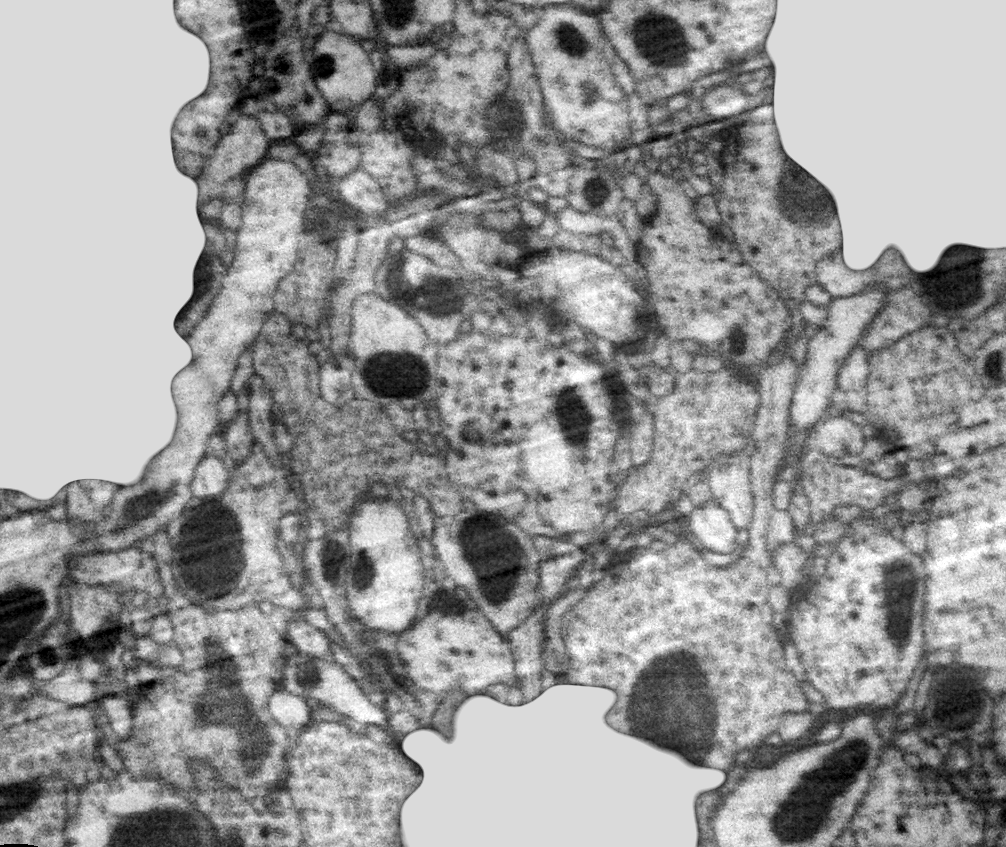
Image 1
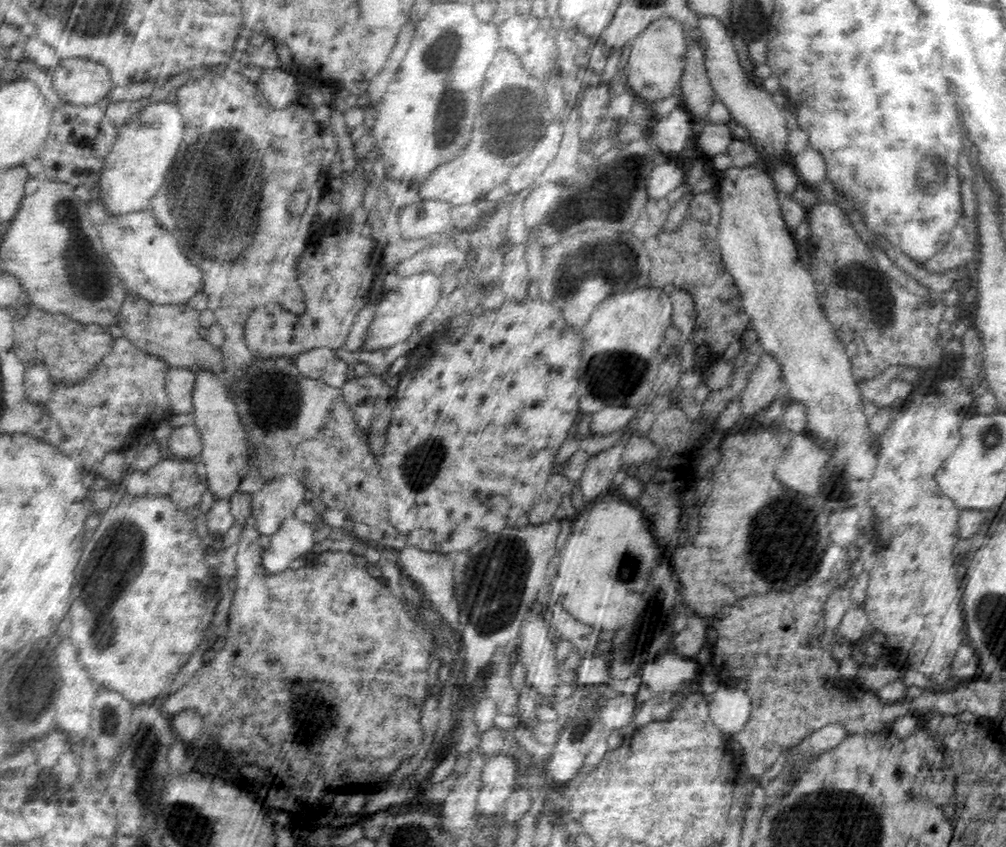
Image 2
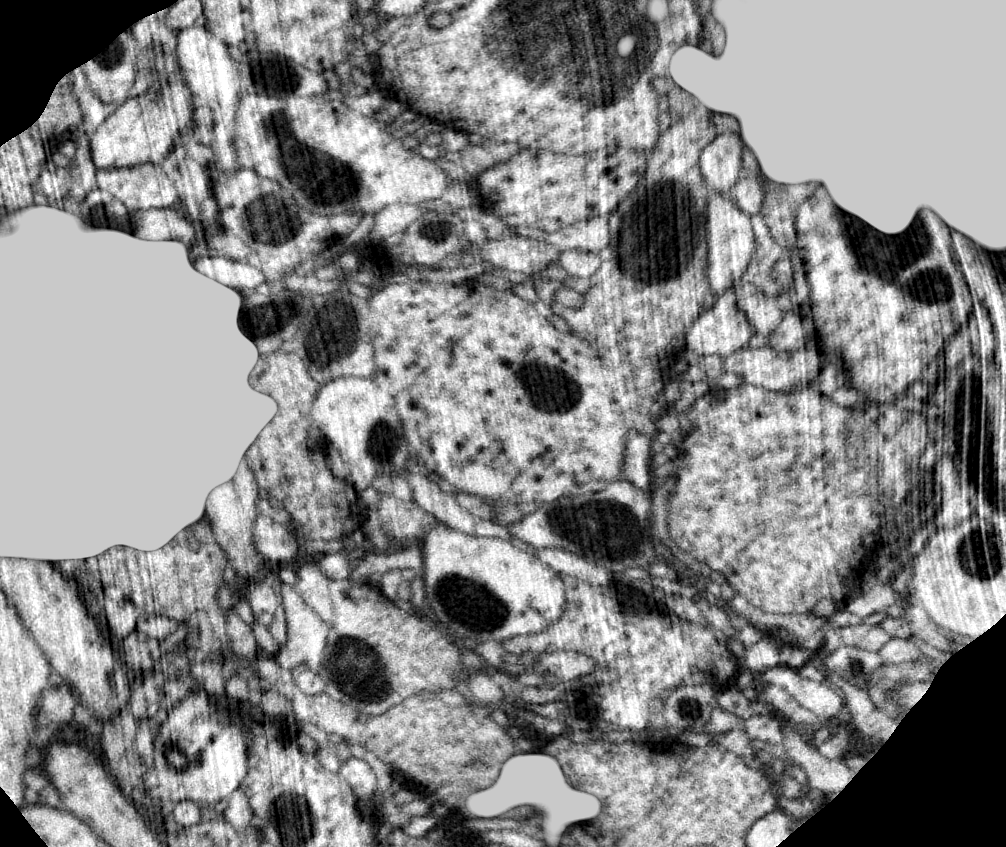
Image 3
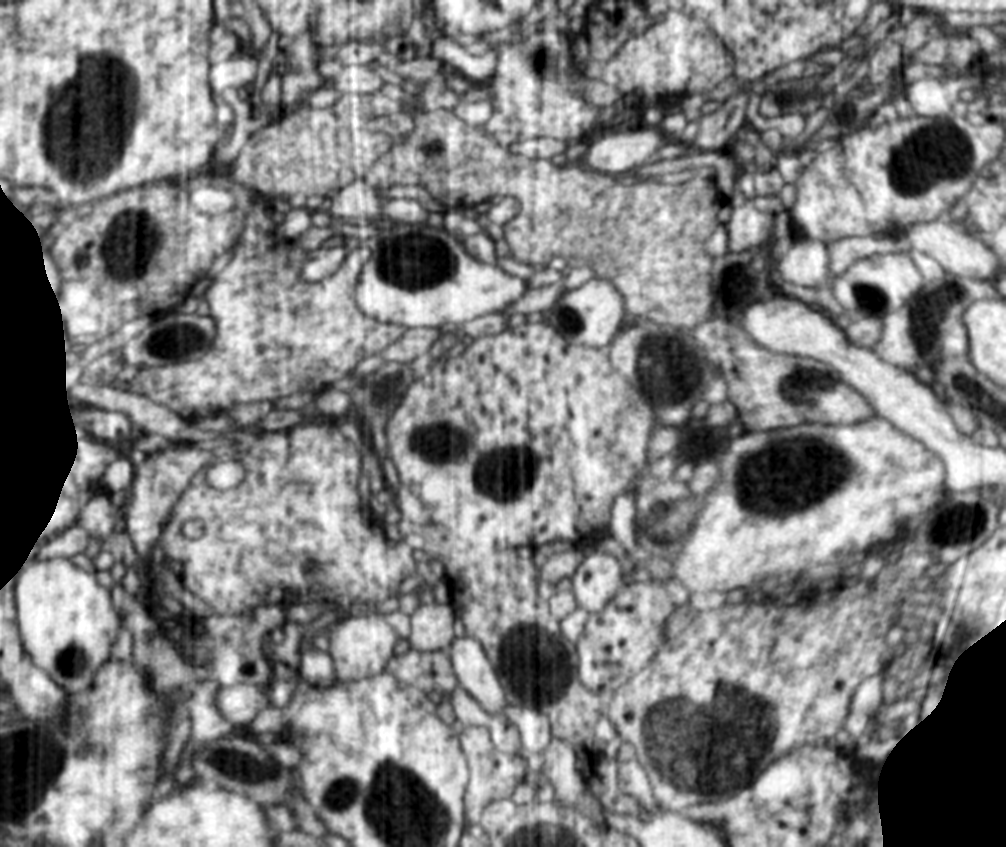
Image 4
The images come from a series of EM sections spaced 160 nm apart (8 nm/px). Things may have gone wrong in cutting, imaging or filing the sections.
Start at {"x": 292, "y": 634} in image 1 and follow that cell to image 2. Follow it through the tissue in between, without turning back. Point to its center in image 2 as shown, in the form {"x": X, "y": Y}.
{"x": 691, "y": 640}

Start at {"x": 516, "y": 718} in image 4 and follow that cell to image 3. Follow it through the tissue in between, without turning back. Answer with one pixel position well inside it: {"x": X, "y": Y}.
{"x": 722, "y": 159}

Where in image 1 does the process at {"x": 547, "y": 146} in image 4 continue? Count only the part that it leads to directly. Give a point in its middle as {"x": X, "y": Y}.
{"x": 210, "y": 481}

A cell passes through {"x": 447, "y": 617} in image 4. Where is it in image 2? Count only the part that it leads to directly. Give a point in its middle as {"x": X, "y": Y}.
{"x": 278, "y": 498}

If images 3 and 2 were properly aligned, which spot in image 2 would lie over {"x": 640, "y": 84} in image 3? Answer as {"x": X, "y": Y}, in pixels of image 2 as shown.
{"x": 213, "y": 276}

